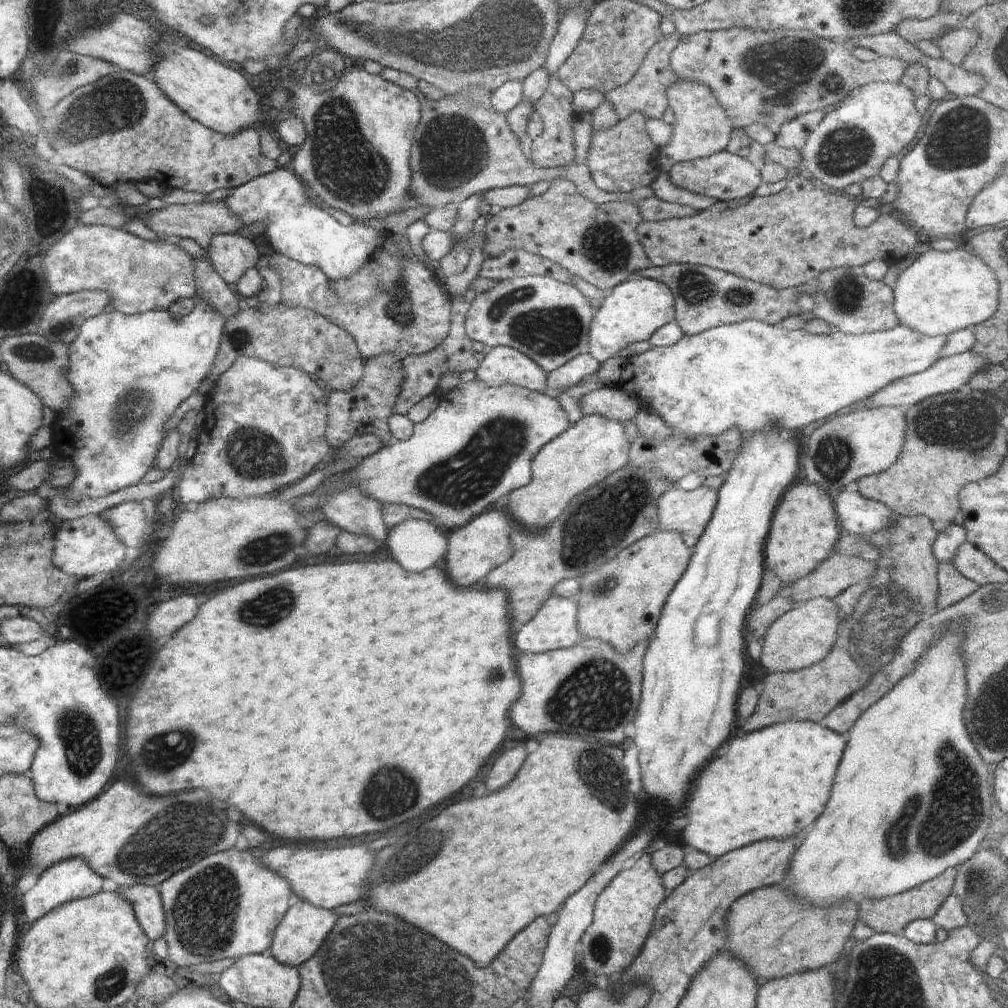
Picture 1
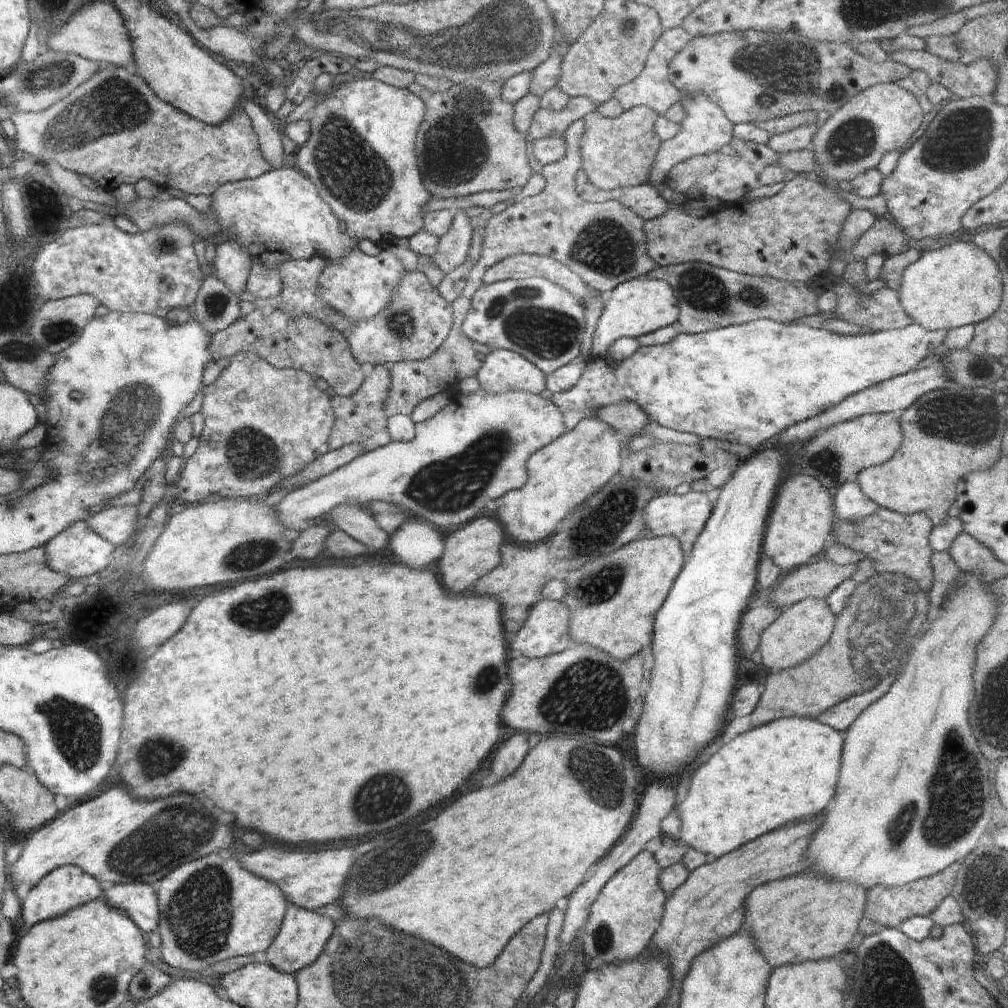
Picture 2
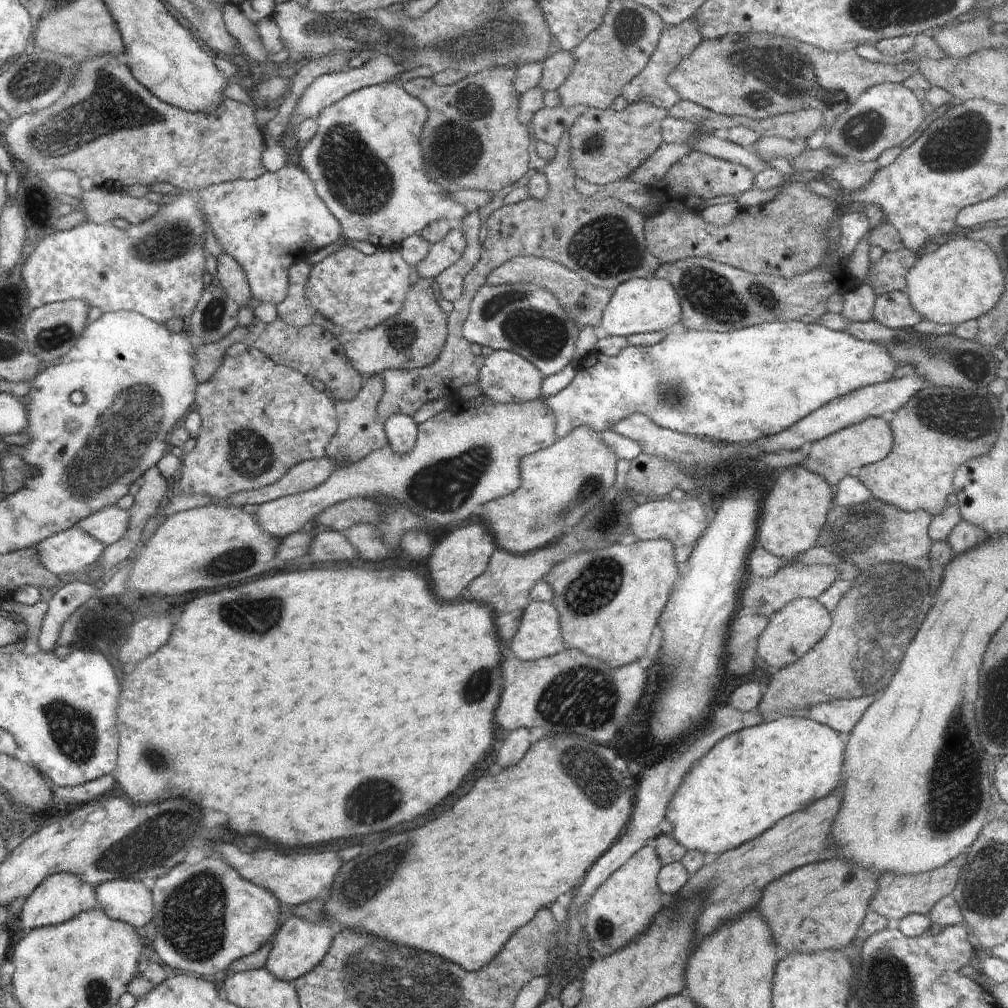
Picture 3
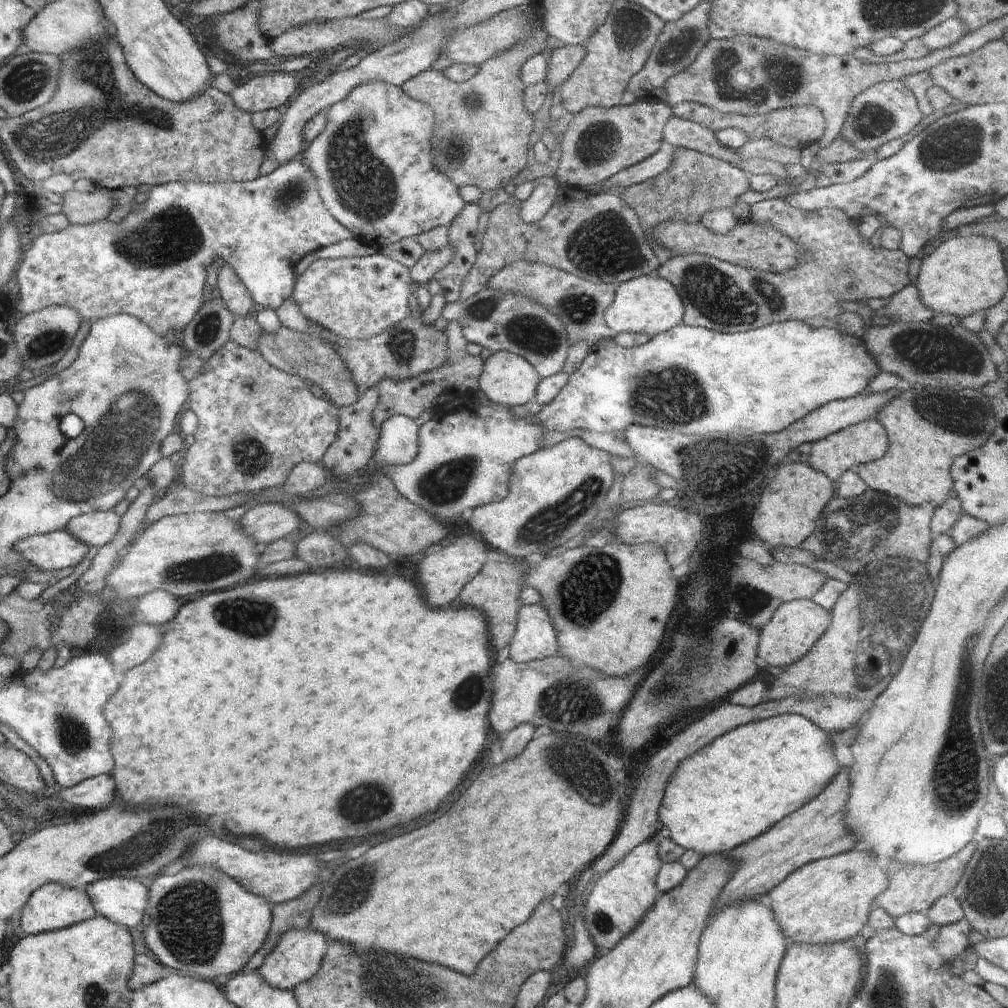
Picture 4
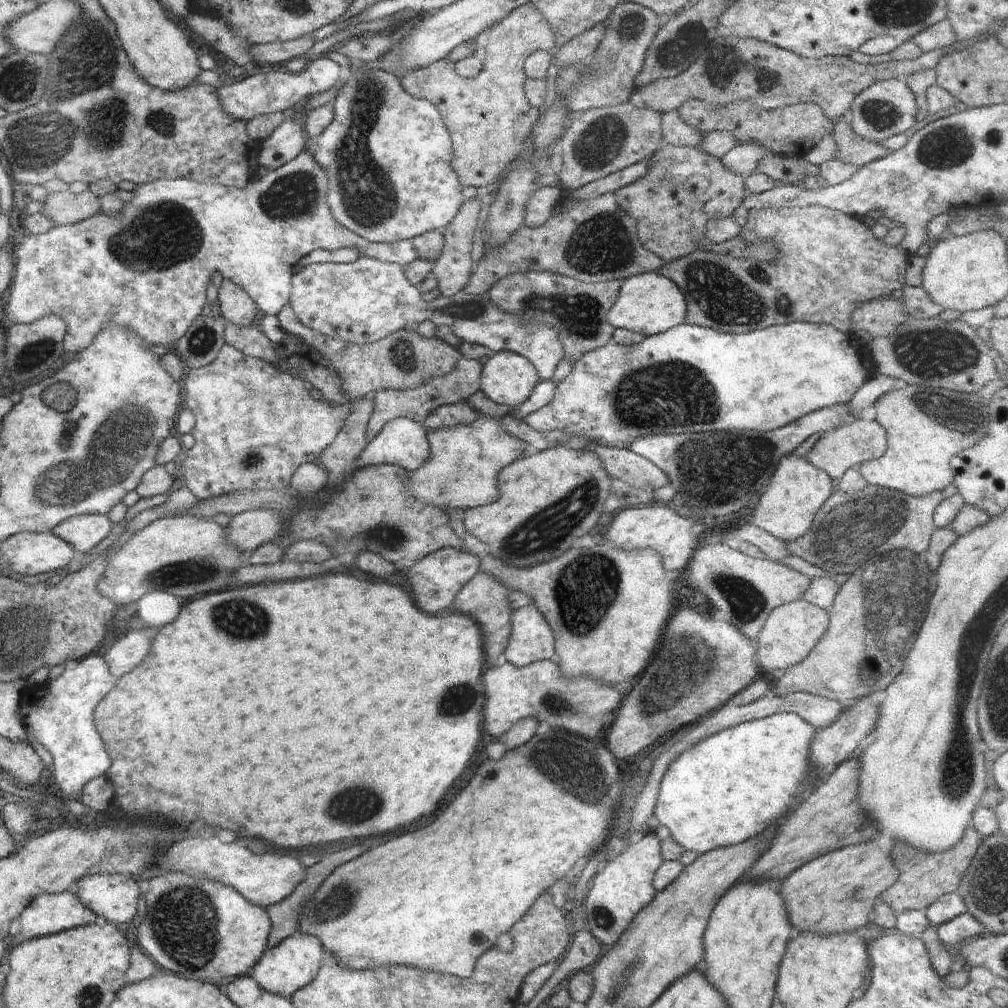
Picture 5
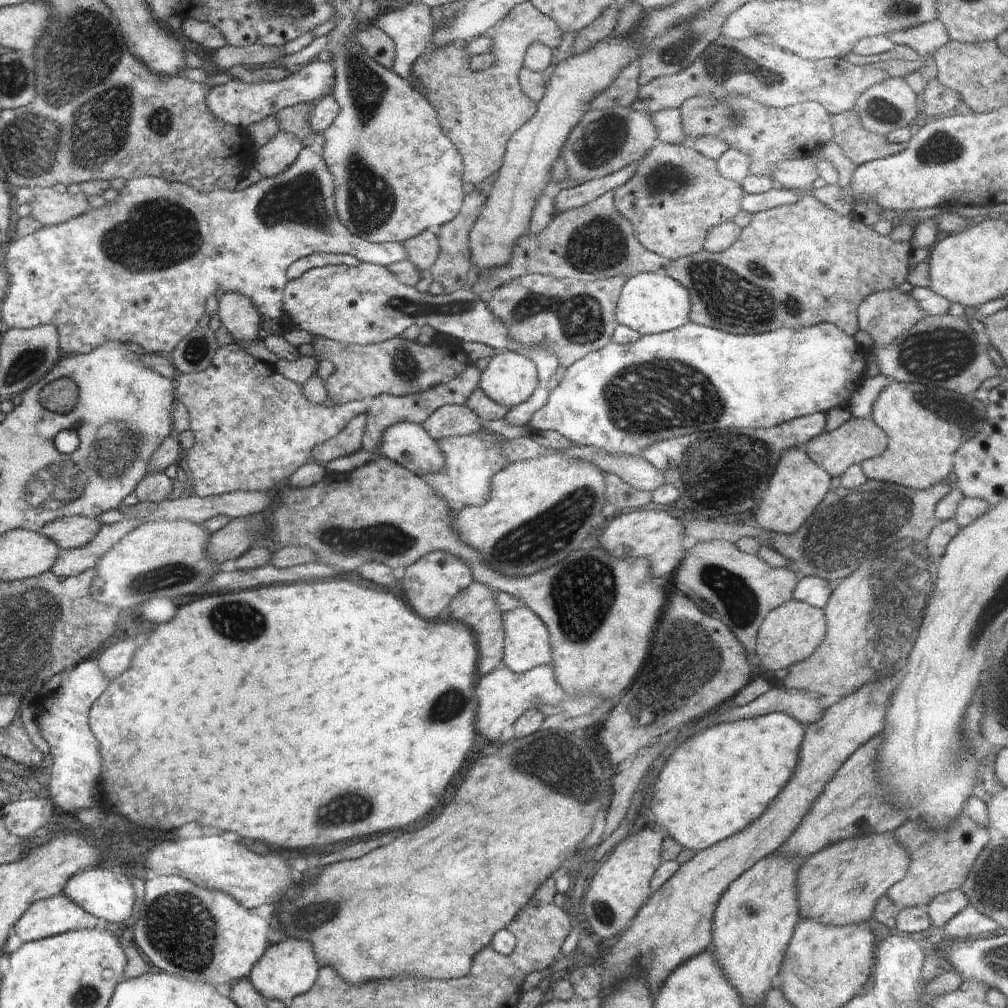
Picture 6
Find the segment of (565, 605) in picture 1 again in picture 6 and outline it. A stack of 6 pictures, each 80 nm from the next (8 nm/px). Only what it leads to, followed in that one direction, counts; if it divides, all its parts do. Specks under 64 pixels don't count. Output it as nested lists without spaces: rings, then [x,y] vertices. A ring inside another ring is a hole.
[[[520,605],[512,610],[502,613],[503,629],[505,632],[503,650],[504,666],[512,672],[525,673],[531,668],[540,665],[552,665],[552,649],[550,646],[550,636],[546,625],[530,610],[526,605]]]

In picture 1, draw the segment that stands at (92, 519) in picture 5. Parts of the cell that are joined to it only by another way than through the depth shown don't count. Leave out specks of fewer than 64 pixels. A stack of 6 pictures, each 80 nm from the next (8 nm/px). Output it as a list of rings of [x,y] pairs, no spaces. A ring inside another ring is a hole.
[[[129,501],[103,511],[116,531],[117,538],[126,546],[140,546],[144,538],[144,510],[140,502]]]

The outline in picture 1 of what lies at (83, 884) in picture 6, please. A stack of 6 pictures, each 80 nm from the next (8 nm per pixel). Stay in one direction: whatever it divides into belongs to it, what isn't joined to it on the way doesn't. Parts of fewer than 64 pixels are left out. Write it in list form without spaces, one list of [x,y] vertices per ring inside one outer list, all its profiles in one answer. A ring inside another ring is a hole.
[[[134,885],[118,889],[120,895],[132,903],[134,914],[151,941],[164,936],[166,914],[161,893],[150,885]]]

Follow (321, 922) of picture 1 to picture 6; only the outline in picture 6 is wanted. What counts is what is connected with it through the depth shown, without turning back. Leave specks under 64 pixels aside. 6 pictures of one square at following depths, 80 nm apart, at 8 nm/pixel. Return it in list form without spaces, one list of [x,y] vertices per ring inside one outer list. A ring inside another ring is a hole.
[[[288,937],[284,942],[268,946],[261,960],[253,966],[248,979],[262,996],[286,1003],[313,988],[320,975],[320,966],[310,941]]]

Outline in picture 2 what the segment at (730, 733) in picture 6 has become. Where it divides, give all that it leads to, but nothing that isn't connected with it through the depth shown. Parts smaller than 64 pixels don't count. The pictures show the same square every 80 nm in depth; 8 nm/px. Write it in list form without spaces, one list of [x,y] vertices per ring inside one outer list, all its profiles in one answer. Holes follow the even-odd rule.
[[[782,717],[762,726],[753,726],[751,730],[738,734],[735,738],[732,738],[732,740],[726,742],[716,754],[712,754],[712,756],[708,758],[708,762],[702,764],[702,766],[692,774],[692,782],[690,782],[688,794],[686,794],[686,798],[680,802],[678,814],[676,814],[681,822],[680,836],[677,841],[685,848],[692,847],[705,855],[714,854],[714,856],[719,857],[720,855],[725,855],[730,851],[736,850],[739,846],[745,845],[747,842],[767,832],[779,829],[786,823],[790,824],[792,821],[822,814],[826,806],[828,806],[828,802],[834,798],[834,793],[837,789],[844,739],[844,733],[834,730],[831,726],[822,724],[818,722],[816,718],[811,717]]]

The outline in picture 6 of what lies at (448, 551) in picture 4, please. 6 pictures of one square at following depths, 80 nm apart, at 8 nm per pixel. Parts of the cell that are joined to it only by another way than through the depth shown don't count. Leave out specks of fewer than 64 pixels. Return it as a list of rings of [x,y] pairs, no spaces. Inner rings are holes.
[[[432,551],[406,567],[400,583],[408,596],[411,608],[422,618],[434,621],[434,618],[440,616],[440,612],[450,604],[450,601],[461,590],[468,588],[472,581],[471,568],[465,562],[447,552]]]

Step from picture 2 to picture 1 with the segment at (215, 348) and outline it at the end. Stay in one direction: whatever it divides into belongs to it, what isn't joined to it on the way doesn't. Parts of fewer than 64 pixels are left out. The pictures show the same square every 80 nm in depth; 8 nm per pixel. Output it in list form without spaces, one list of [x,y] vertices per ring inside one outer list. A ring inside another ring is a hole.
[[[282,302],[274,307],[254,304],[225,322],[221,346],[207,380],[216,382],[242,355],[274,365],[294,367],[314,378],[322,377],[327,390],[349,391],[364,374],[362,362],[365,360],[351,334],[316,311],[289,307]]]

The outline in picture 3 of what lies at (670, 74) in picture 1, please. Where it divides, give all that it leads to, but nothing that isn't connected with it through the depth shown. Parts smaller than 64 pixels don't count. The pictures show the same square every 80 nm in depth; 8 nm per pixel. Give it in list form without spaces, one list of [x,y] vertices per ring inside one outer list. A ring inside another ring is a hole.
[[[694,16],[687,18],[677,25],[667,25],[660,33],[659,41],[652,56],[648,59],[646,66],[629,83],[626,83],[621,90],[621,96],[629,104],[635,102],[647,102],[657,107],[669,109],[676,102],[681,100],[679,94],[667,81],[670,73],[692,54],[692,51],[704,40],[699,33],[699,28]]]

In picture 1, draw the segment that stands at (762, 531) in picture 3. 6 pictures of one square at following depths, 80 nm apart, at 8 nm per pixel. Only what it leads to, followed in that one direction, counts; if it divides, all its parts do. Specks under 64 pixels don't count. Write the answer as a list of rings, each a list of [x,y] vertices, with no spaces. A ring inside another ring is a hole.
[[[800,478],[783,492],[763,548],[764,568],[771,568],[771,572],[783,582],[783,590],[787,590],[788,584],[805,577],[805,574],[811,573],[820,565],[829,556],[829,552],[834,550],[834,543],[843,533],[835,514],[834,498],[828,498],[826,492],[816,486],[798,480]]]

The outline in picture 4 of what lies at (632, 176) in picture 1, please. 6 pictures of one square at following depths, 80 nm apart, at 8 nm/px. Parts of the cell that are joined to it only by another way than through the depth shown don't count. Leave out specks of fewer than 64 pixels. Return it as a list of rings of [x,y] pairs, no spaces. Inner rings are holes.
[[[642,100],[631,105],[583,108],[574,114],[562,135],[562,158],[555,165],[554,177],[560,185],[582,190],[602,184],[613,174],[652,156],[664,143],[663,128],[672,115],[666,103]]]

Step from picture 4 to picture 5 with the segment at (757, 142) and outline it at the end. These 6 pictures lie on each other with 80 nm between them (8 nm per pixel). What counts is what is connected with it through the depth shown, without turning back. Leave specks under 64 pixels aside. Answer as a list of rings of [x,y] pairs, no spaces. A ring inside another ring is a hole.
[[[738,142],[720,160],[730,172],[745,178],[756,172],[758,162],[768,154],[769,151],[761,145],[749,145],[748,143],[742,145]]]

